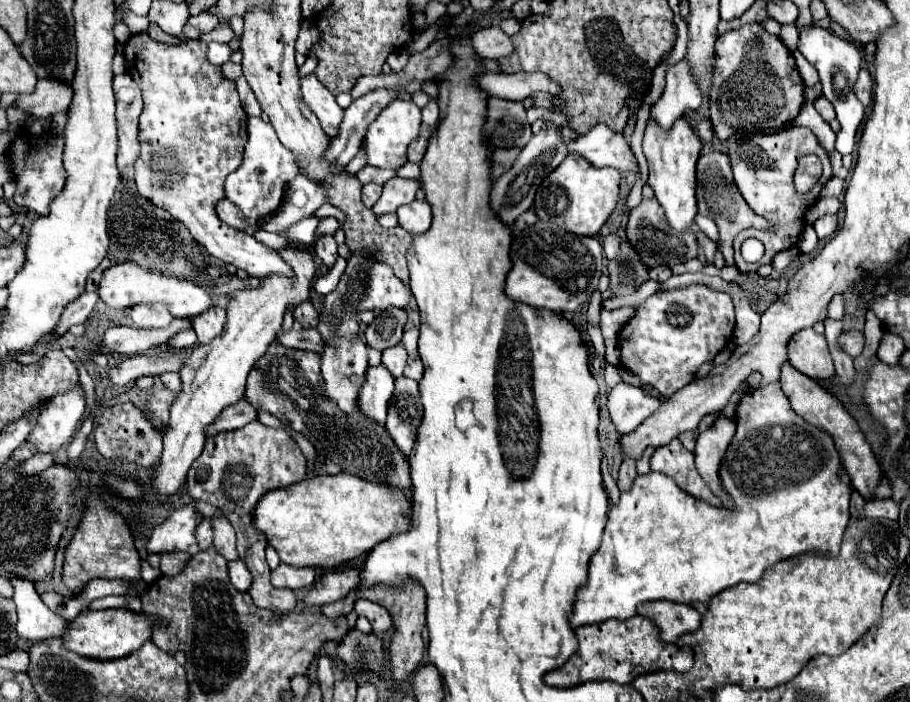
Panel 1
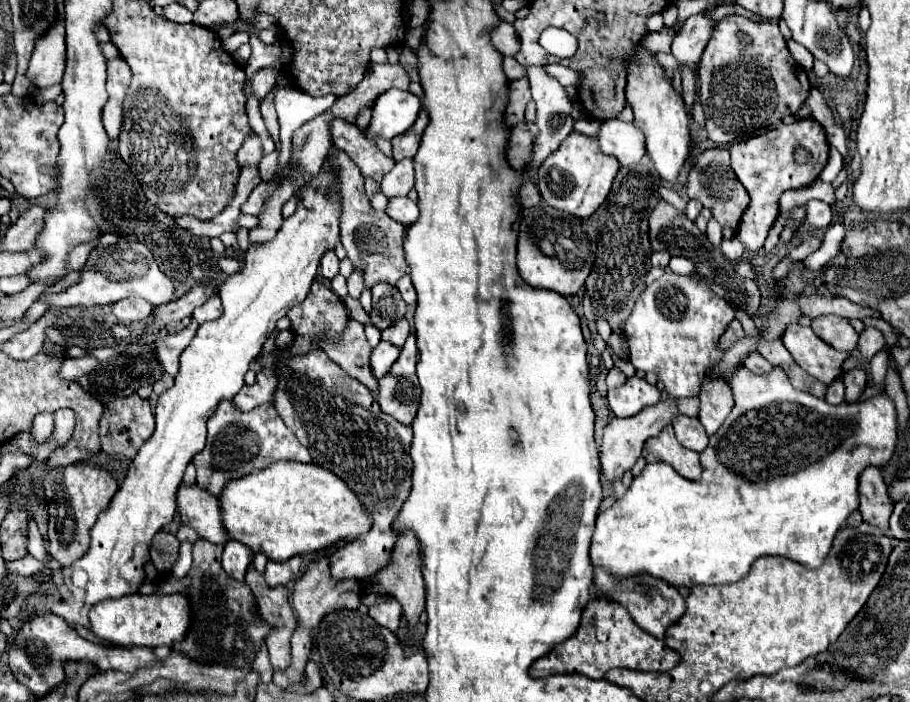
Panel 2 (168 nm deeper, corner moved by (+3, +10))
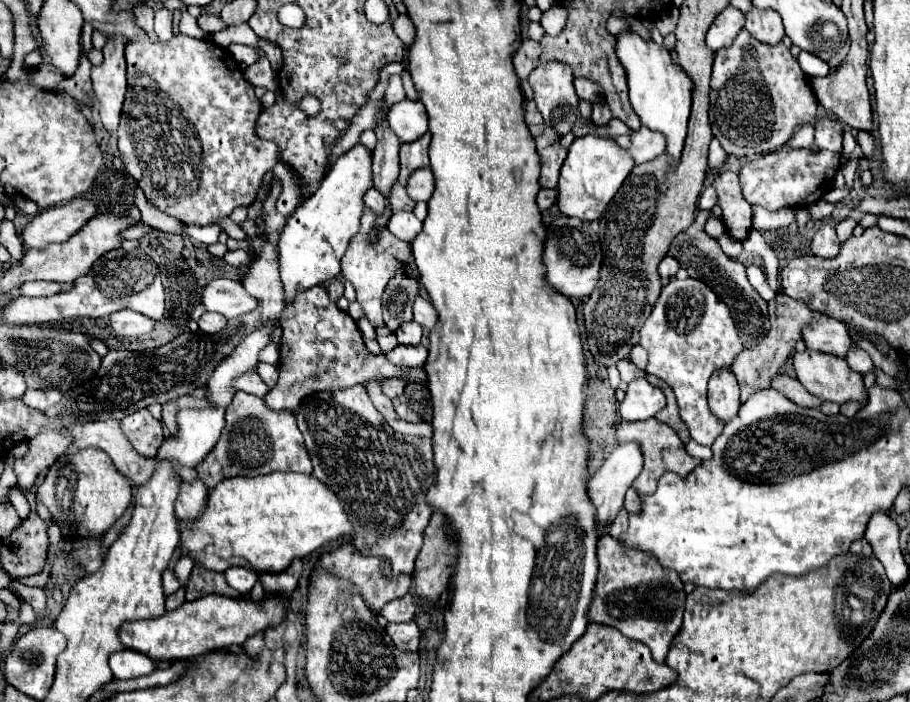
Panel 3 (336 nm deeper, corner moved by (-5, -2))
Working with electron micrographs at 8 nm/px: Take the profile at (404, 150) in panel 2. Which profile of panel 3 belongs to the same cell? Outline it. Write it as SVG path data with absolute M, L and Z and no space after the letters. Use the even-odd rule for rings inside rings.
M427 132L425 136L421 136L415 142L401 144L401 154L399 154L401 156L401 172L399 172L399 182L401 184L407 182L407 178L413 170L429 166L429 154L427 154L429 140L431 140L431 134Z

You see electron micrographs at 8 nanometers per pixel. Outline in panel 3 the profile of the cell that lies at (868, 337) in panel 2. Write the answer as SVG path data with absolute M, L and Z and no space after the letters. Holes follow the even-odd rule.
M851 346L851 350L849 350L849 354L847 354L847 364L853 368L853 370L857 370L859 374L867 374L867 372L871 372L875 366L873 366L873 360L871 360L871 356L865 352L865 350L859 350L857 346Z

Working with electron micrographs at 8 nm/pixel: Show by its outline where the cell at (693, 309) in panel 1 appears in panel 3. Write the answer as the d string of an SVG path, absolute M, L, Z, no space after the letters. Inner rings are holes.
M695 278L673 280L663 286L651 316L643 324L639 344L649 354L645 372L661 378L673 388L679 414L687 424L691 438L699 444L711 446L721 434L723 424L711 414L707 406L707 382L715 370L729 368L739 350L743 350L727 304L721 302L711 288Z

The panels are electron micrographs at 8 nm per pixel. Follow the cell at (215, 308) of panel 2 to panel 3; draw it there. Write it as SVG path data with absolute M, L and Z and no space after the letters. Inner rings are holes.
M205 312L201 318L199 318L199 328L207 334L215 334L219 332L223 326L227 324L227 318L223 318L221 314L211 314L211 312Z

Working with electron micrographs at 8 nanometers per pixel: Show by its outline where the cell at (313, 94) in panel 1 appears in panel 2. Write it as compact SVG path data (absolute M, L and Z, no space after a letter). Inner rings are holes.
M335 118L331 122L331 136L335 146L343 150L351 160L359 166L359 170L367 176L373 178L375 182L381 182L383 176L393 170L395 160L385 156L375 142L371 142L363 130L359 130L355 124L349 124L341 118Z

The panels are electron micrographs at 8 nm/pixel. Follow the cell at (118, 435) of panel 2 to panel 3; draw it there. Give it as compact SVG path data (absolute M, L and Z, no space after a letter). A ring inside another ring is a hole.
M147 408L137 410L121 420L121 430L135 448L135 452L143 458L155 458L157 448L163 442L163 426L155 420Z

